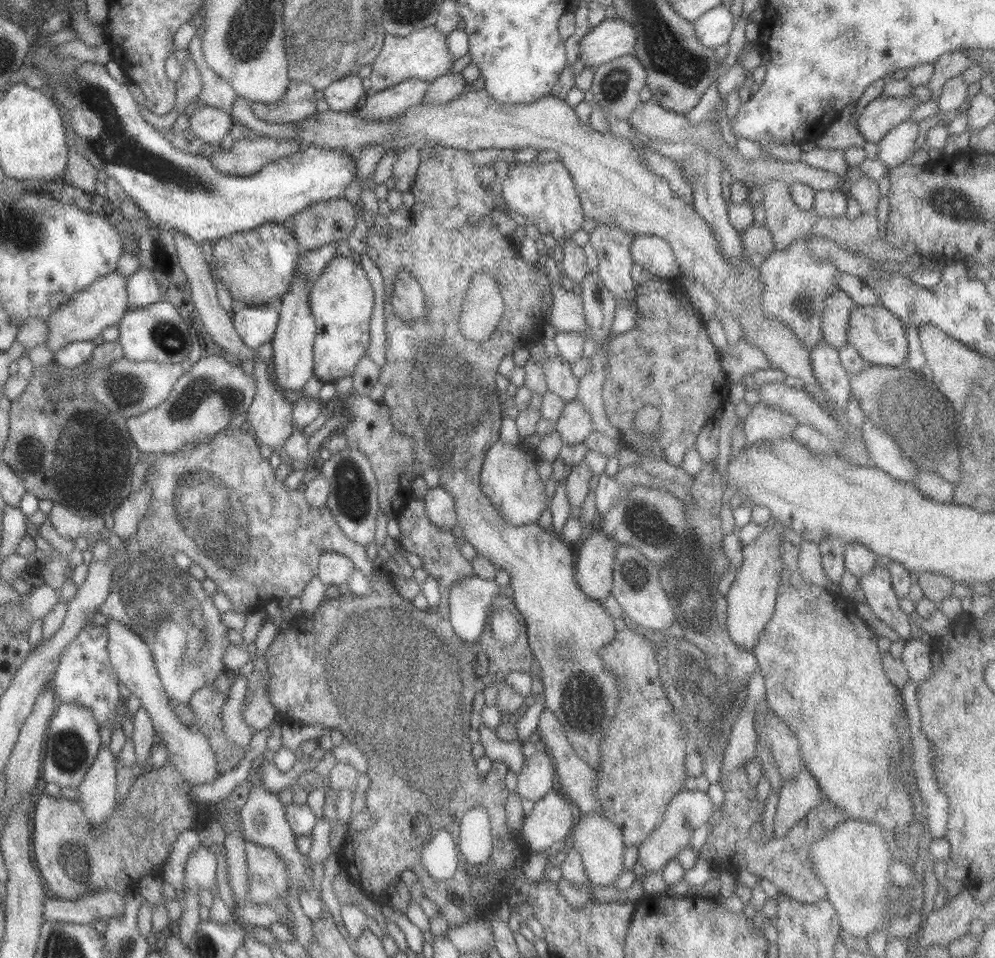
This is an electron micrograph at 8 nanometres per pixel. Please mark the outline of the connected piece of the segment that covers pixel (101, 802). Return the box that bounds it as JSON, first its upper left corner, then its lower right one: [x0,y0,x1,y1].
[76,746,116,826]

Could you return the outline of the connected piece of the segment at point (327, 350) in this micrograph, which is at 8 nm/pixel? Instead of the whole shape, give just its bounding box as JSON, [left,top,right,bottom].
[308,256,373,383]

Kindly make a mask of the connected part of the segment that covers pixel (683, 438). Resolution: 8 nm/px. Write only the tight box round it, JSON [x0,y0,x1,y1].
[602,277,727,468]

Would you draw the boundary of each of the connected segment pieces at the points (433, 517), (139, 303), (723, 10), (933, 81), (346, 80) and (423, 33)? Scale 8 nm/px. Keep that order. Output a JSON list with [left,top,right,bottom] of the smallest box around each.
[[421,488,456,532],[125,269,159,308],[692,5,735,50],[926,50,971,102],[323,75,366,113],[370,25,453,92]]

